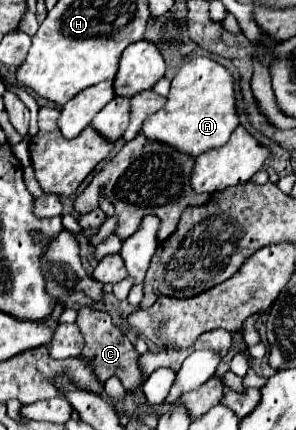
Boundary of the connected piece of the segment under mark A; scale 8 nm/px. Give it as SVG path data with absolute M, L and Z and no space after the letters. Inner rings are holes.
M192 58L176 72L170 82L170 94L166 104L142 124L140 134L146 136L148 142L174 146L174 150L182 150L182 154L190 154L194 158L198 154L204 154L206 150L224 146L238 126L232 82L234 80L230 72L214 60Z

